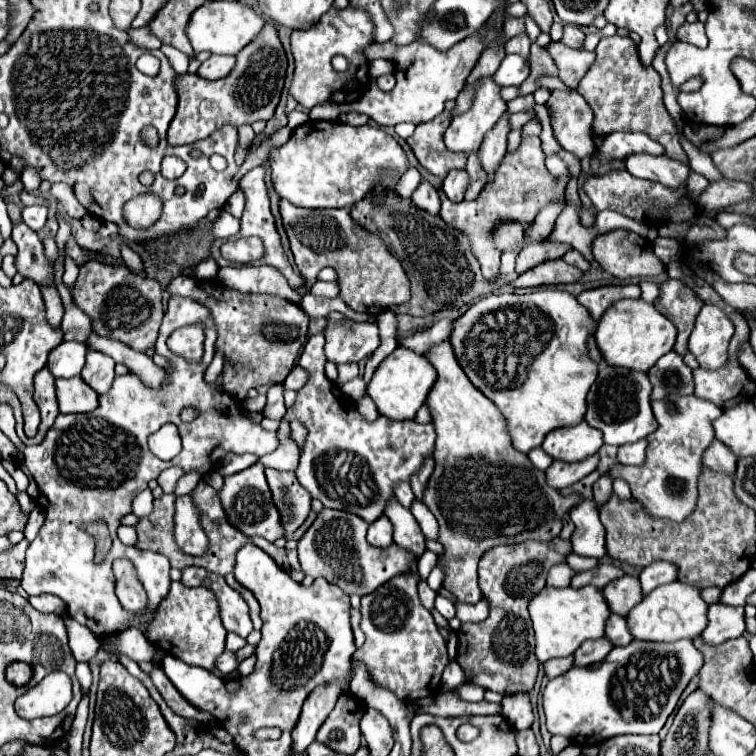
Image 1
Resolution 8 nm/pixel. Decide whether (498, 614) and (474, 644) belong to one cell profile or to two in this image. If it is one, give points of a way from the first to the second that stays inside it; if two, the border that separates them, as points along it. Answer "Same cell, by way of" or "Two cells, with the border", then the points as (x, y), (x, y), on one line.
Same cell, by way of (485, 630)

